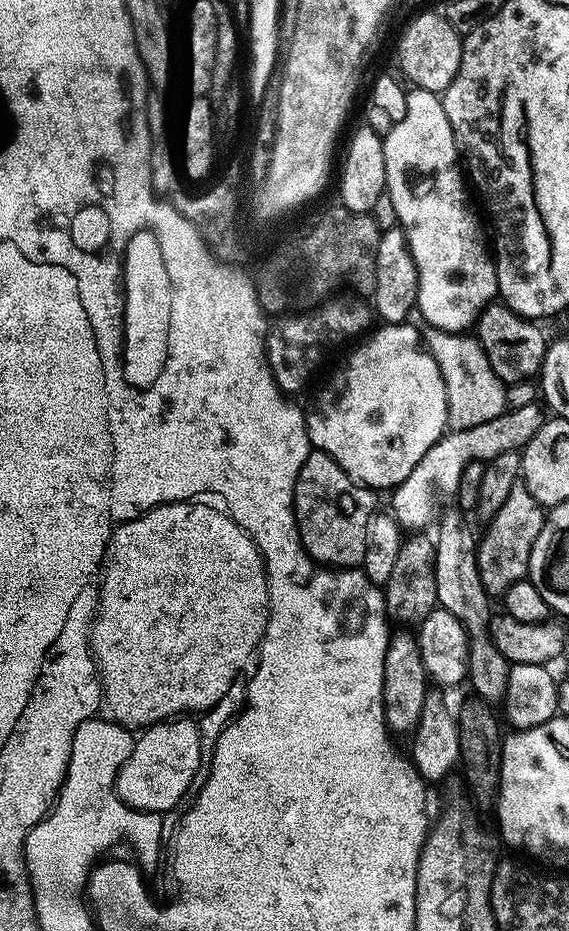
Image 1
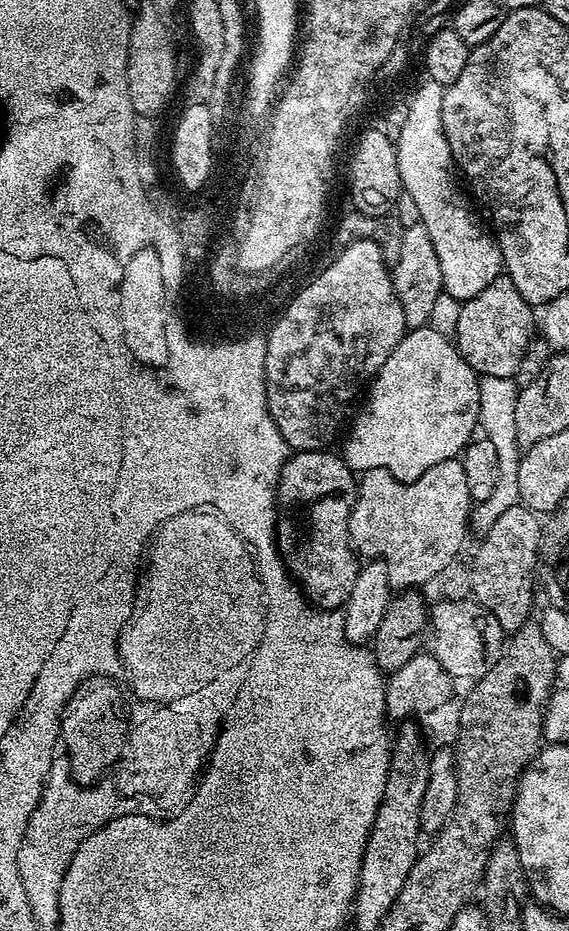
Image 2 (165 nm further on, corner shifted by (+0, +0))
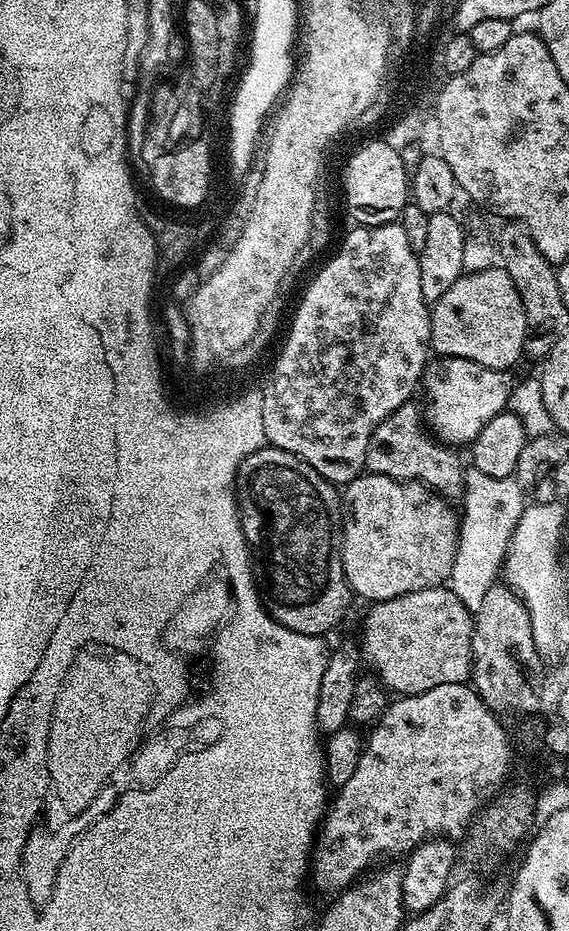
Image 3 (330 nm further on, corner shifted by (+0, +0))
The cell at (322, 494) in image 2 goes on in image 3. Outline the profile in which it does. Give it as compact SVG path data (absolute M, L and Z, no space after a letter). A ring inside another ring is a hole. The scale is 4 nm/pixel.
M271 446L260 448L244 459L243 475L248 475L248 485L238 492L238 515L242 534L246 538L251 555L268 568L268 585L263 585L262 599L268 615L290 631L320 638L348 612L348 603L354 593L346 582L346 574L340 557L340 533L342 531L342 496L337 485L330 483L314 466L302 462L286 450Z

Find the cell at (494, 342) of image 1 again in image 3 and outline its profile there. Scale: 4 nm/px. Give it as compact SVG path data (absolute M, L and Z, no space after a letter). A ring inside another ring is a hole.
M500 266L467 272L430 308L430 348L437 357L466 358L478 368L511 369L522 360L527 340L526 310L514 282Z

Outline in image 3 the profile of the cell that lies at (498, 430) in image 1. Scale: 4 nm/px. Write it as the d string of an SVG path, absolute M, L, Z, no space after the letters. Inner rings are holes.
M368 472L355 476L342 492L340 557L346 582L357 597L367 602L398 598L414 590L441 587L454 566L456 535L460 533L458 512L440 493L416 480L395 480Z

